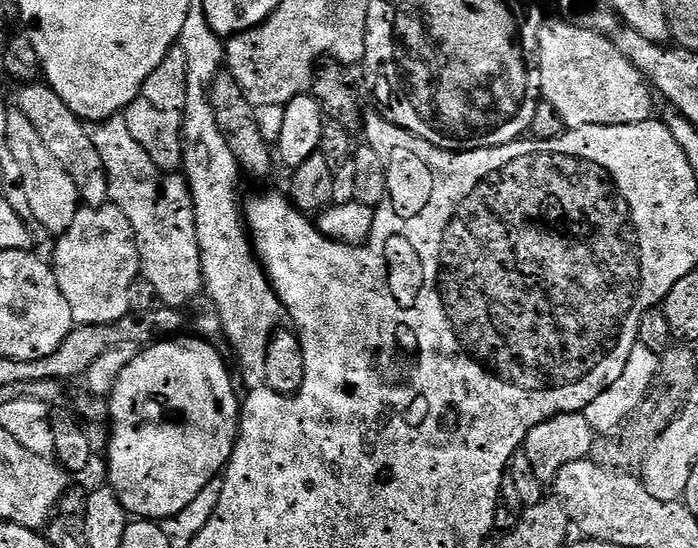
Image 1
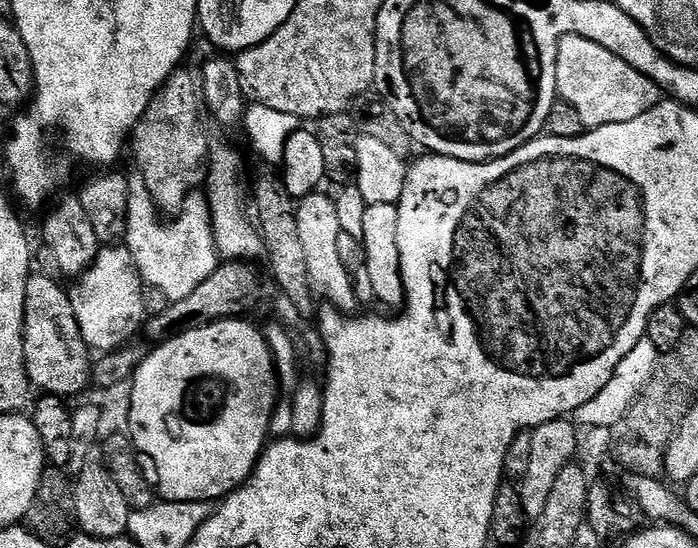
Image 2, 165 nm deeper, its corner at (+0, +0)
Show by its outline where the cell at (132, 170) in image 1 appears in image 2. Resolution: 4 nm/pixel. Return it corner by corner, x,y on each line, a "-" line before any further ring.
138,174
128,176
128,220
123,243
134,258
141,280
149,288
162,290
169,302
189,297
218,267
207,195
200,190
191,192
180,215
164,219

